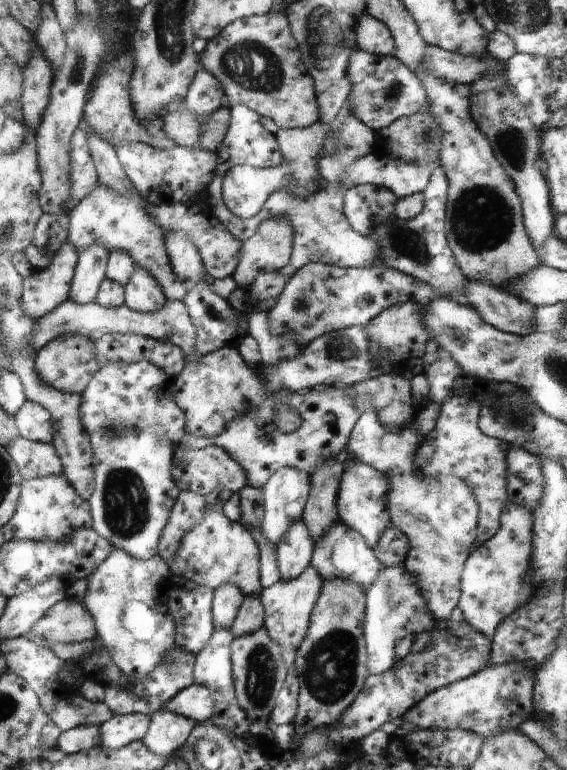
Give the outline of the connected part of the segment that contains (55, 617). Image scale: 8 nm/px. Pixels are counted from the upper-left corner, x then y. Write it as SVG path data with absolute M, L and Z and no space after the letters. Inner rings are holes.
M74 600L60 602L56 610L40 618L39 622L32 632L56 644L82 642L98 634L96 622L92 622L92 614L86 610L84 604Z

